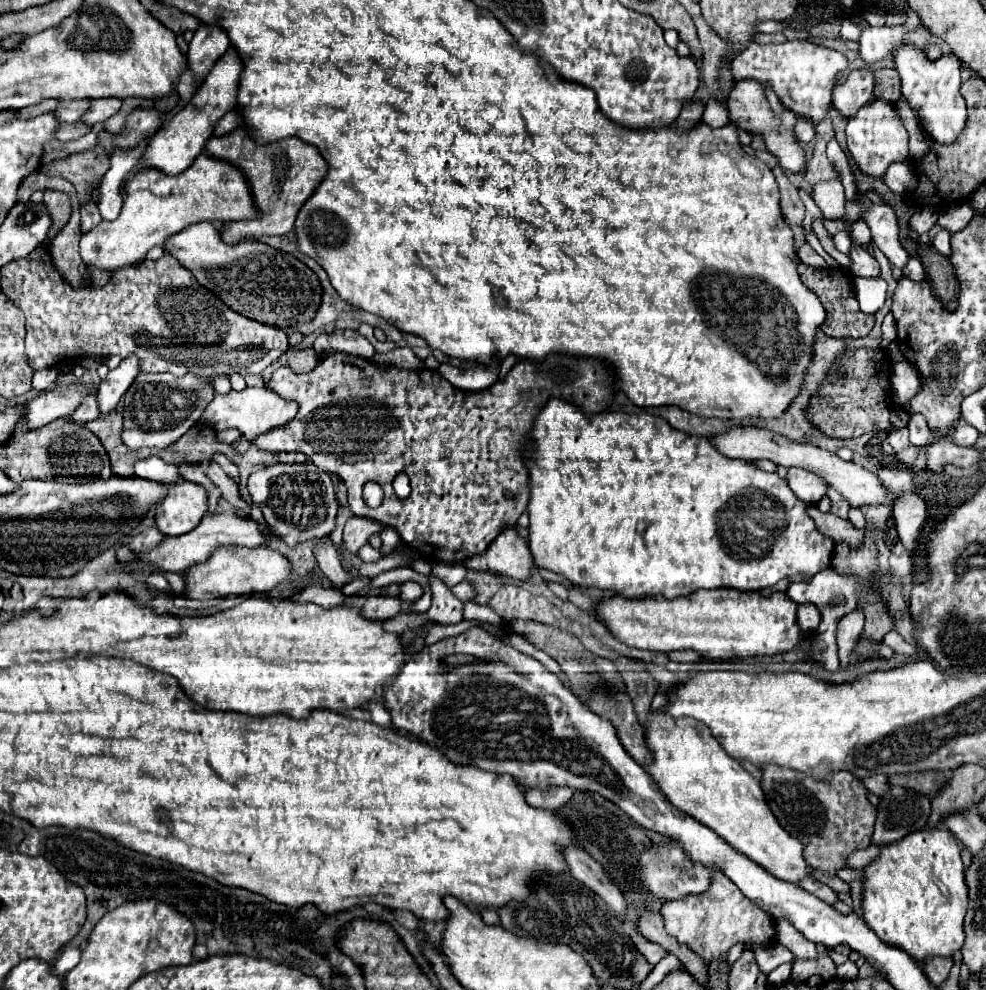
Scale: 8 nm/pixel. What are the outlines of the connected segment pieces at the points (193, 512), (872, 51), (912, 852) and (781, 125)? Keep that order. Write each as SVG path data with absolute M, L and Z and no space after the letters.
M181 480L181 482L177 482L177 484L173 484L169 488L169 494L161 502L161 506L155 508L155 522L157 522L157 528L163 534L167 534L167 536L179 536L179 534L185 534L185 532L197 528L199 522L201 522L201 518L205 516L207 508L209 508L209 494L207 494L205 486Z
M909 10L905 24L901 26L877 26L877 28L867 28L861 32L859 38L859 54L865 60L865 64L875 64L881 58L885 58L893 48L905 42L905 36L909 32L915 32L921 28L921 18L917 18L917 12Z
M925 828L899 842L881 846L881 856L865 868L863 918L867 926L877 934L877 938L881 938L881 942L905 950L917 964L935 956L953 958L953 954L961 950L965 938L963 920L967 912L967 898L969 888L965 882L965 866L959 856L959 846L953 834L945 828Z
M743 80L743 82L737 82L733 92L729 94L729 100L727 100L727 108L729 108L729 116L733 122L737 122L737 126L741 130L747 130L747 132L755 132L755 134L761 134L767 142L767 150L777 158L777 162L781 164L781 168L787 168L787 170L801 170L803 168L803 162L805 162L805 154L803 150L799 148L799 142L793 134L793 122L795 122L795 114L791 110L785 110L781 116L775 116L769 108L769 102L765 98L765 92L761 86L757 86L757 82L753 80Z

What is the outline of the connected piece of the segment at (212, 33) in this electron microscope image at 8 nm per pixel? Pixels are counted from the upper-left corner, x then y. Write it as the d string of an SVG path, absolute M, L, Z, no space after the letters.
M201 24L193 40L189 42L189 50L187 50L189 68L195 72L199 80L205 78L227 48L229 48L229 36L221 26Z

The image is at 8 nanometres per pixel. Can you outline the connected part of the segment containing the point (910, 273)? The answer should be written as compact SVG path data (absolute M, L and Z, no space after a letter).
M909 258L907 266L903 268L903 276L911 278L911 280L923 280L925 278L925 268L917 258Z

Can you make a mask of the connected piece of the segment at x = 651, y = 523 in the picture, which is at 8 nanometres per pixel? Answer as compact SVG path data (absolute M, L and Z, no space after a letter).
M551 400L545 404L533 426L533 450L527 454L527 468L531 478L531 498L529 498L529 548L535 556L535 564L563 574L573 584L581 588L597 588L617 592L625 598L643 598L651 594L661 594L665 598L677 598L691 594L699 588L739 588L739 590L761 590L775 586L785 576L807 574L813 576L831 566L833 540L821 534L807 514L809 504L799 500L787 480L777 474L761 472L745 460L731 460L719 454L705 436L689 436L681 430L669 426L661 416L651 414L625 414L625 412L601 412L587 416L579 412L577 406L563 400Z

